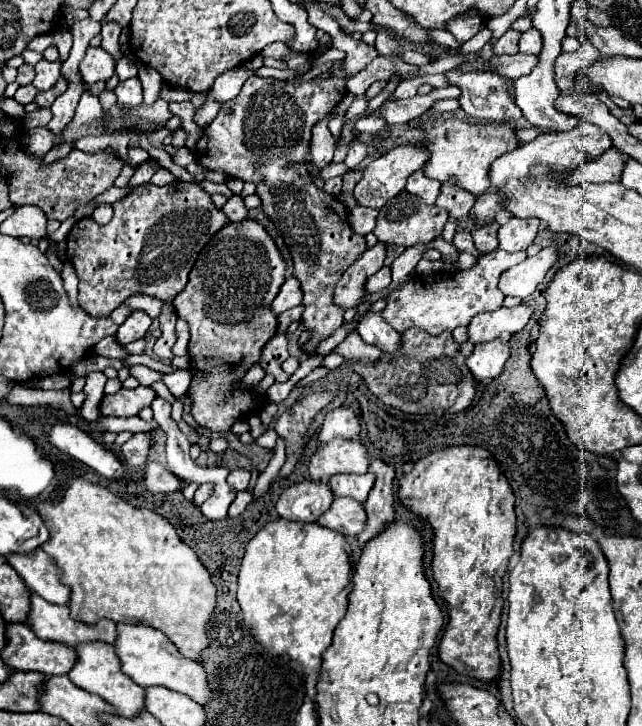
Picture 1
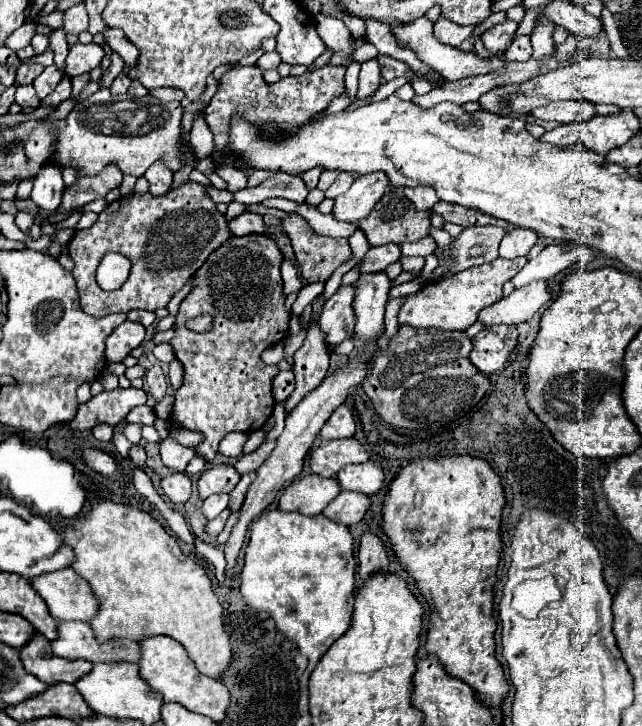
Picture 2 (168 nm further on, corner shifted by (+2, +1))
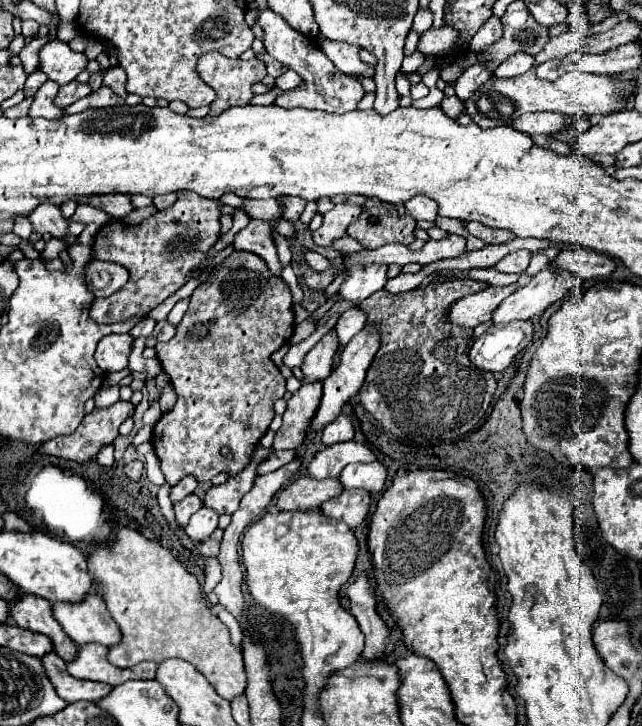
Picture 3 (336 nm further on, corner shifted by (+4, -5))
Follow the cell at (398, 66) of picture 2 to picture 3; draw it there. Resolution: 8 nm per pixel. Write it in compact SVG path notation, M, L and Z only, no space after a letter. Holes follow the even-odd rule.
M322 39L318 41L318 47L322 53L334 63L334 67L342 73L364 73L366 77L374 75L374 67L368 67L366 63L360 61L360 47L354 47L350 43L340 43L340 41L328 41Z

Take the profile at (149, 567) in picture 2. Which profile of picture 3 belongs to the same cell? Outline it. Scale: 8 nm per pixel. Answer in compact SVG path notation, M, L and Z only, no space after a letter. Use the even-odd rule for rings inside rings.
M120 527L114 545L110 545L110 547L102 545L102 547L94 549L94 553L88 559L88 569L90 569L92 579L98 581L98 585L94 585L94 589L98 589L98 591L102 589L102 597L108 605L108 611L122 631L122 641L116 647L110 647L108 661L112 665L116 665L120 669L128 669L142 661L162 663L170 657L184 659L184 661L192 663L212 683L212 687L216 689L216 693L220 697L232 701L234 697L244 693L246 673L244 673L242 651L230 641L228 627L216 615L212 615L198 579L194 575L190 575L180 565L180 561L174 559L174 555L168 549L164 549L162 545L158 545L154 541L148 541L144 535L140 535L138 531L134 531L130 527Z

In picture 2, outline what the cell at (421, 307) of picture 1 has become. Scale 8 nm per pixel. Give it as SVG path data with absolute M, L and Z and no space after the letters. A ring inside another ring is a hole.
M526 257L516 259L502 259L476 265L472 269L464 269L452 277L446 277L442 281L430 281L424 283L420 291L408 295L404 305L398 311L398 325L412 325L412 327L436 327L444 331L466 331L478 317L480 309L500 301L502 297L502 285L510 281L522 267L526 265Z

